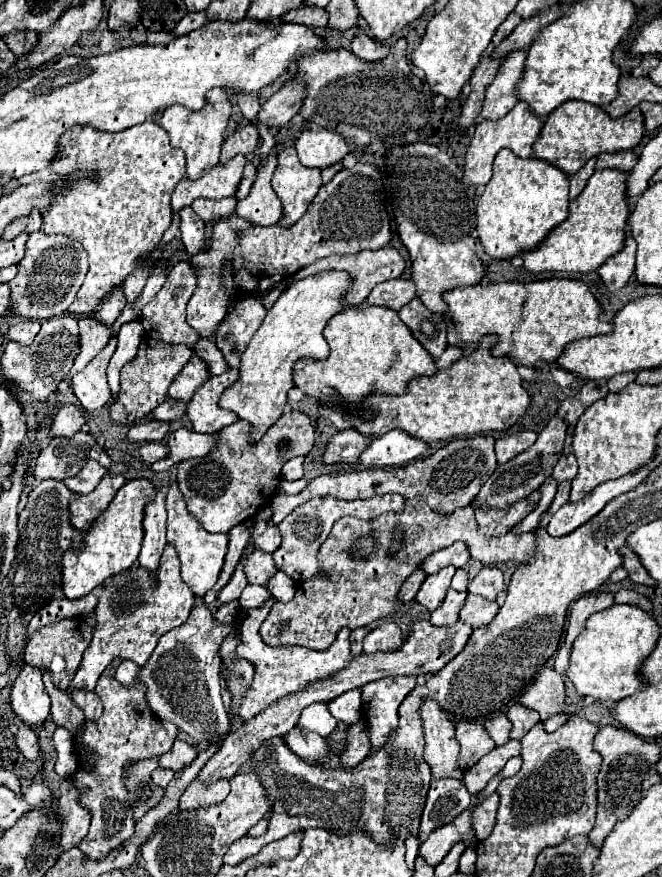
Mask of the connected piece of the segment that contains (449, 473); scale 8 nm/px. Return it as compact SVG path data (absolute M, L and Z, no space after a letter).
M477 435L477 437L467 437L467 439L455 439L447 443L445 447L437 449L433 455L417 459L409 465L397 467L395 471L393 469L367 469L367 471L355 471L355 473L337 475L337 477L331 477L331 475L315 477L299 495L279 493L273 497L271 523L279 525L297 505L303 505L305 501L317 495L319 497L331 495L335 499L351 501L351 499L367 499L367 497L381 495L381 493L399 493L405 499L421 497L425 499L425 503L429 503L429 507L447 515L449 511L455 511L457 507L467 507L473 501L473 497L479 493L481 485L493 475L497 467L493 445L495 445L495 439L491 435Z

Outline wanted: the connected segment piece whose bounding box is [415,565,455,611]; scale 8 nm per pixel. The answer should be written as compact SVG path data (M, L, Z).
M451 565L443 567L437 575L429 575L423 581L423 585L421 585L421 589L419 589L417 597L415 597L417 603L427 607L427 611L435 611L443 603L453 575L455 575L455 567L451 567Z

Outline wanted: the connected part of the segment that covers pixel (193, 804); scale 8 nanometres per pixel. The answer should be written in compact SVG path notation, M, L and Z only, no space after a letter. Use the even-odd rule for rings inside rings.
M219 779L211 785L201 785L201 781L193 781L185 793L181 795L179 807L181 809L197 809L213 803L221 803L229 793L229 779Z

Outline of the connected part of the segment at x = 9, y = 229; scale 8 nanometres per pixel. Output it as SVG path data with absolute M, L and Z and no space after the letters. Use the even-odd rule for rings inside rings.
M33 209L27 217L19 217L15 221L11 221L7 227L5 227L5 233L3 233L3 241L11 241L13 237L17 237L19 233L23 231L37 231L41 229L41 211L39 209Z

